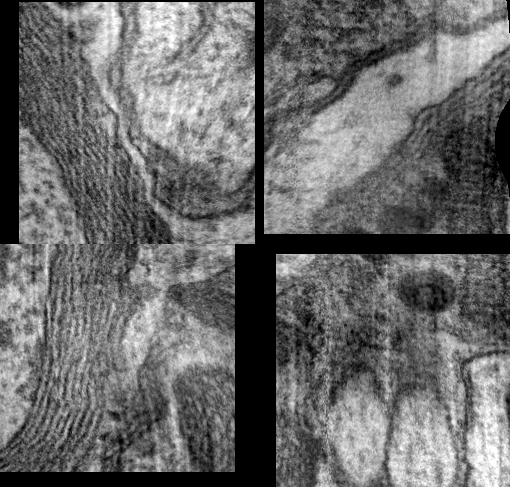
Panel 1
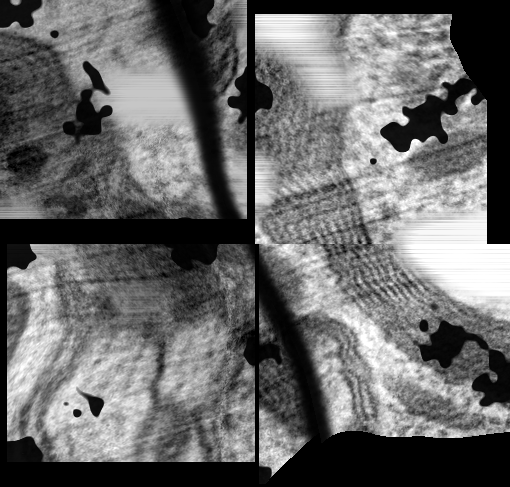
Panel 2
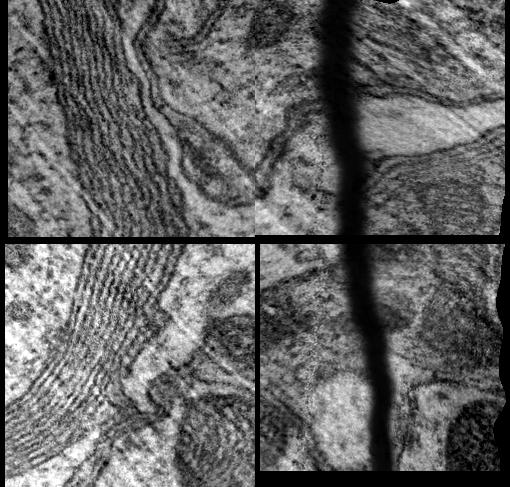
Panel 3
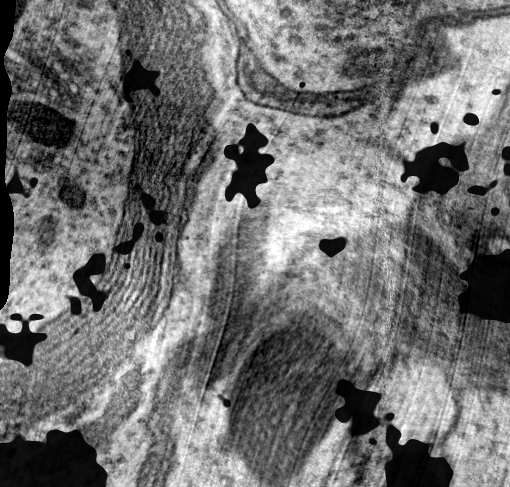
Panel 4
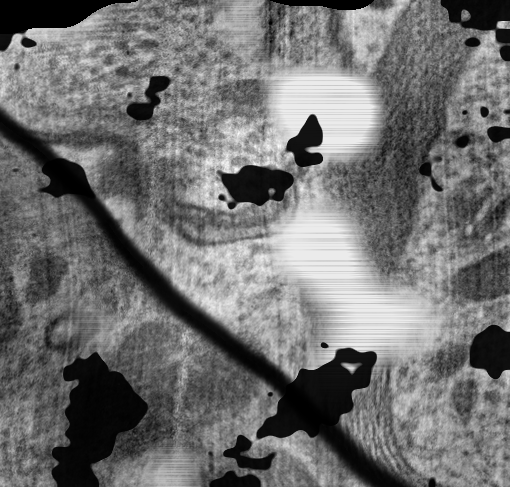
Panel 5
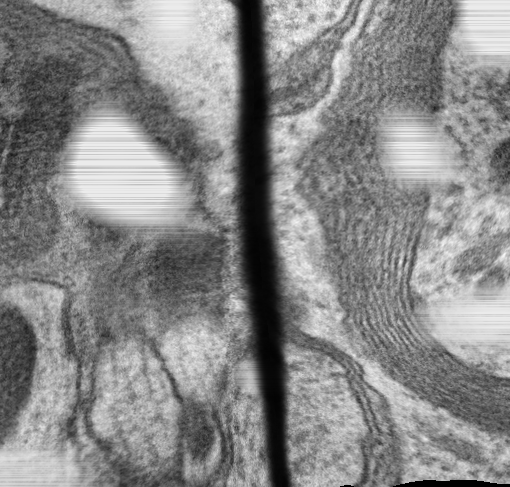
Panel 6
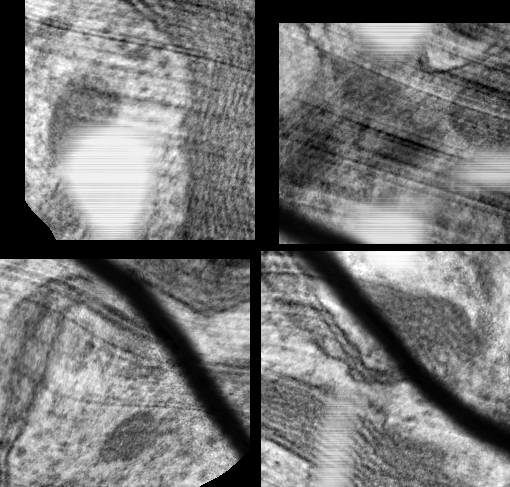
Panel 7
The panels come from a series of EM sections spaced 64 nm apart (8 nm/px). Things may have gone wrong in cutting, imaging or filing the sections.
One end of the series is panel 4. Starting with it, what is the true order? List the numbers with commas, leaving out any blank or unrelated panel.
4, 5, 2, 6, 7, 3, 1

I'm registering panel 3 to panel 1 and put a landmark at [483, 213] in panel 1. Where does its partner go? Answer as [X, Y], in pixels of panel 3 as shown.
[478, 250]

